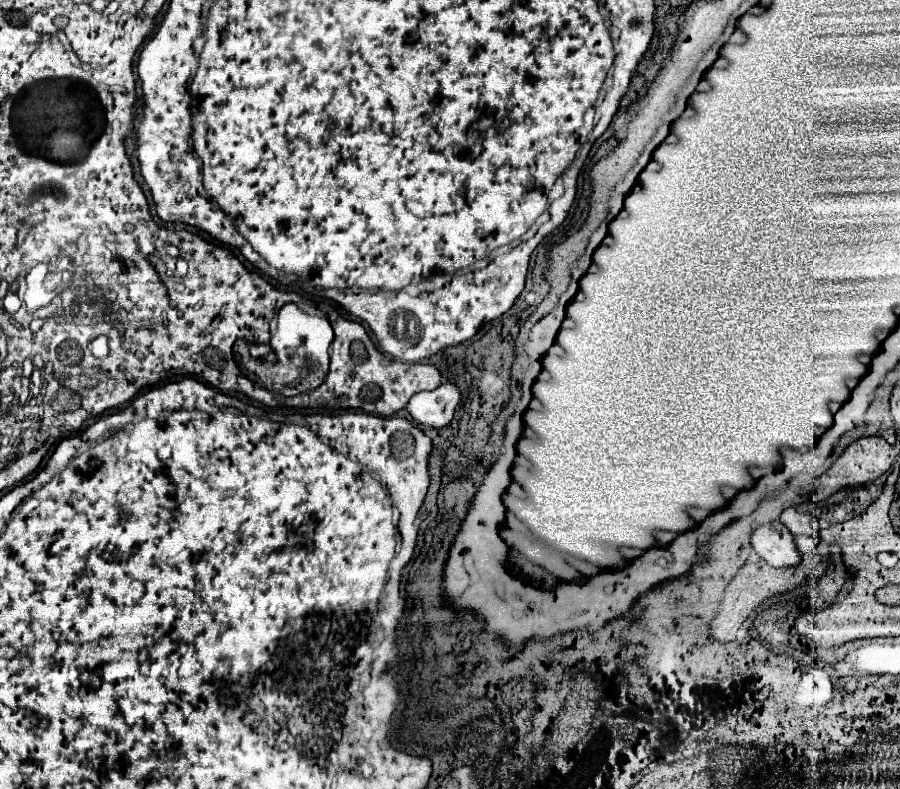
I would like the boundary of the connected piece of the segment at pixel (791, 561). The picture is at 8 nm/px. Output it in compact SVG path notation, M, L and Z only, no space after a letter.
M781 522L757 528L751 536L751 544L759 558L773 568L795 568L801 564L801 552L795 546L793 534Z

